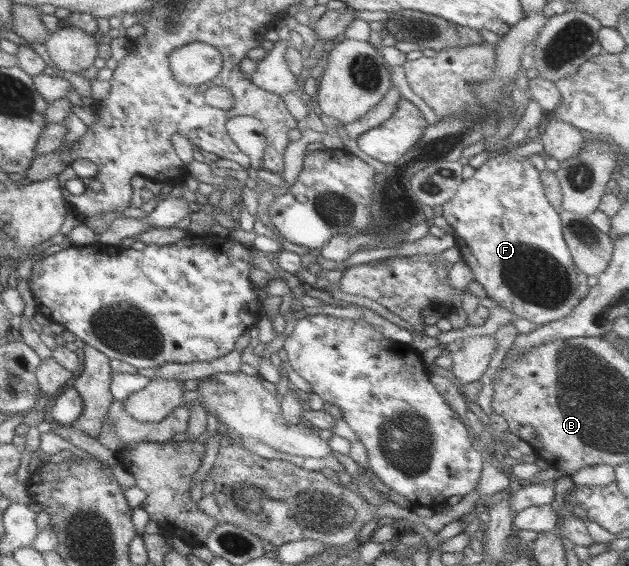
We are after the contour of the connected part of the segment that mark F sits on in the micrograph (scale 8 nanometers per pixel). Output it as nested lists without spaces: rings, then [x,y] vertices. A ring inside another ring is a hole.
[[[507,149],[491,155],[487,162],[479,166],[478,169],[475,169],[475,173],[471,178],[467,178],[461,182],[458,189],[455,191],[455,194],[441,206],[441,210],[443,210],[442,217],[447,220],[447,224],[454,230],[453,236],[455,239],[455,247],[457,247],[458,251],[461,253],[462,260],[470,266],[474,281],[479,282],[479,284],[483,286],[485,292],[487,292],[487,296],[491,298],[491,300],[504,306],[519,318],[525,318],[525,320],[530,320],[531,322],[535,322],[535,324],[547,324],[571,314],[573,307],[577,306],[579,301],[587,296],[590,289],[589,284],[587,283],[588,276],[585,273],[582,273],[574,265],[569,247],[563,236],[563,225],[560,219],[560,214],[545,196],[540,179],[540,172],[535,168],[533,163],[531,163],[529,157],[517,158],[508,155]]]

